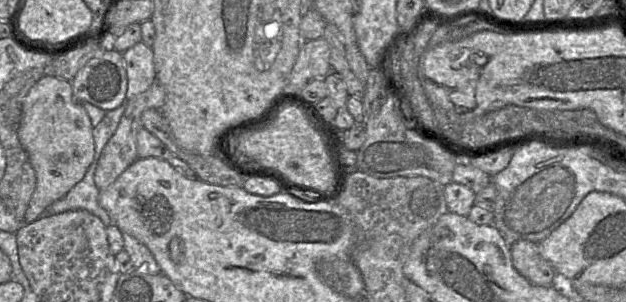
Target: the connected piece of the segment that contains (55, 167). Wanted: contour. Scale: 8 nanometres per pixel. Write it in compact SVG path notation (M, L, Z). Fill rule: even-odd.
M47 73L30 88L18 128L18 139L36 173L36 188L24 217L27 223L37 220L49 205L83 179L94 159L93 129L82 102L74 97L71 81Z

